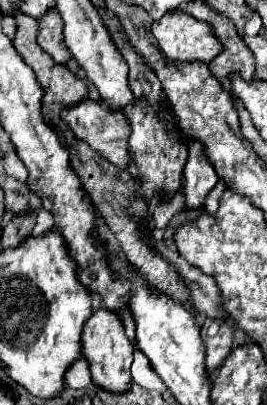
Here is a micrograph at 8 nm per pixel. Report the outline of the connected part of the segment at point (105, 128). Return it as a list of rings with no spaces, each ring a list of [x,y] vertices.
[[[86,98],[74,106],[64,106],[60,112],[60,118],[74,132],[74,136],[78,140],[84,140],[94,152],[98,152],[102,158],[110,160],[110,164],[114,164],[114,166],[130,164],[130,156],[128,156],[130,126],[126,124],[126,116],[122,112],[106,112],[106,108],[102,108],[100,102]]]

